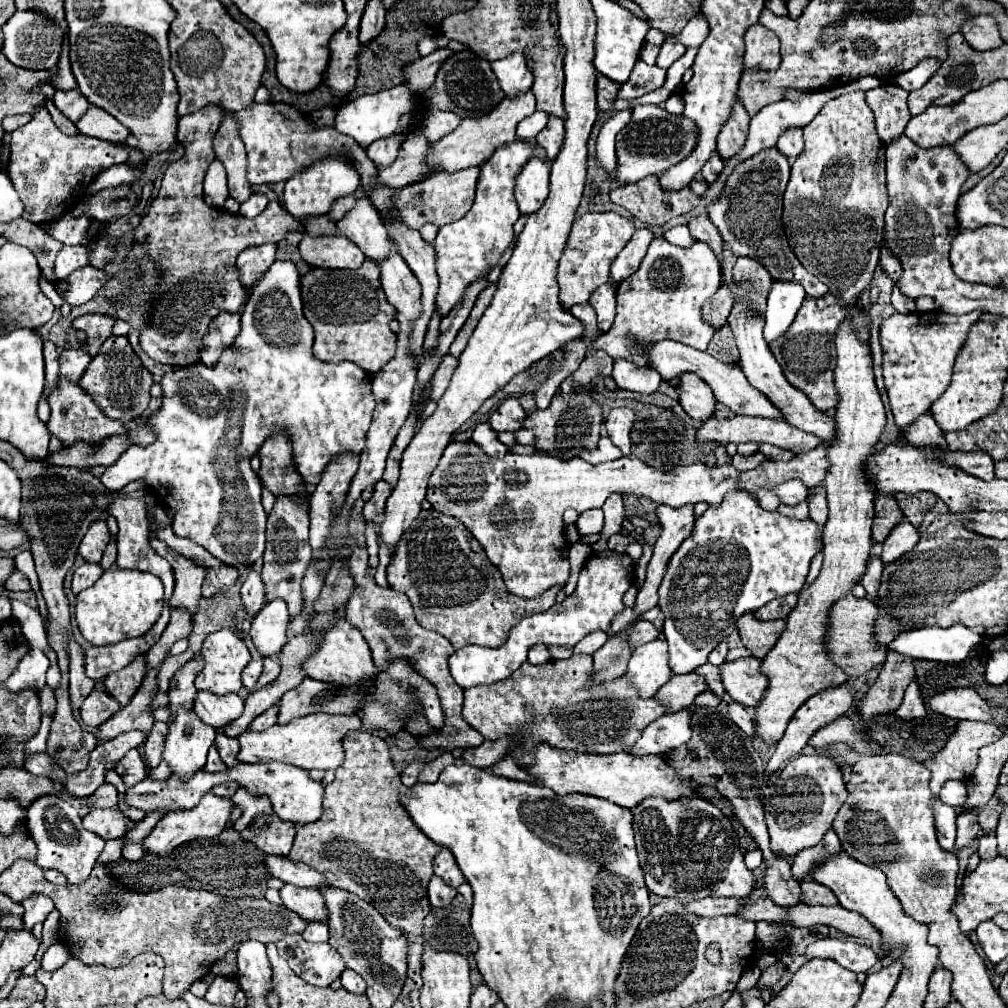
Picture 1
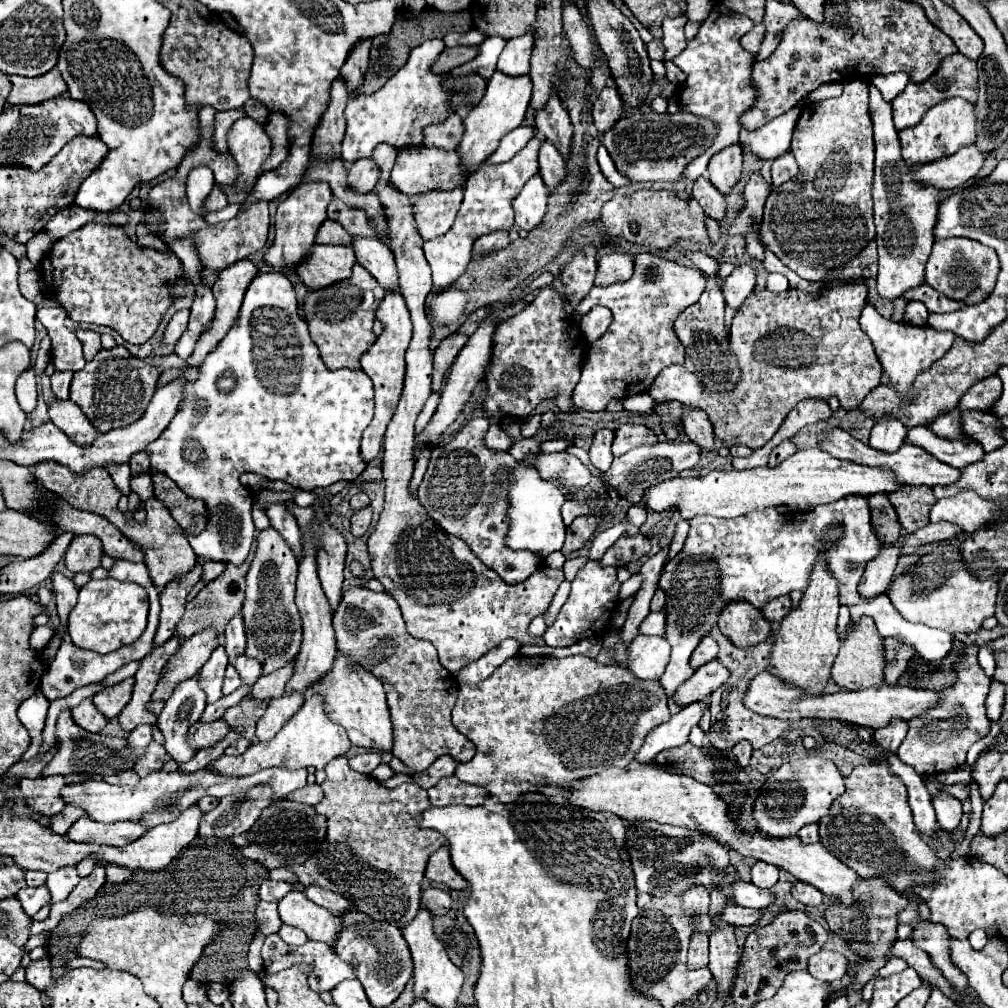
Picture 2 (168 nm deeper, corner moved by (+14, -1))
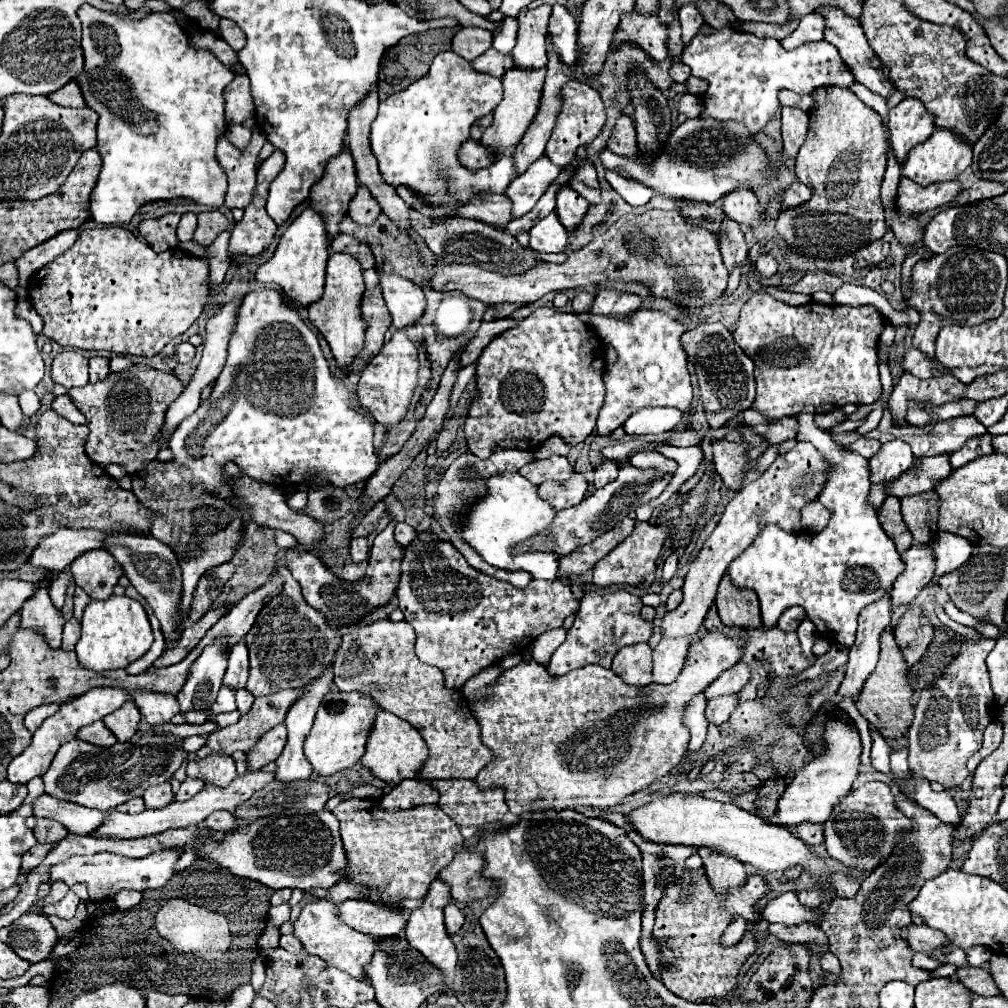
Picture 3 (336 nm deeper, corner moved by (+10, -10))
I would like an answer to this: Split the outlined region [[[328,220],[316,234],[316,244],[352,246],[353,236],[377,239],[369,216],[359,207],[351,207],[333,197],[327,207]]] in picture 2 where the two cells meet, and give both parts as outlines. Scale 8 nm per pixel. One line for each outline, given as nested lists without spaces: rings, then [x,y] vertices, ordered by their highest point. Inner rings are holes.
[[[333,197],[327,207],[327,217],[337,221],[350,236],[377,239],[377,232],[369,222],[369,216],[359,207],[351,207],[337,197]]]
[[[328,219],[319,227],[316,244],[352,246],[353,236],[350,236],[340,223]]]

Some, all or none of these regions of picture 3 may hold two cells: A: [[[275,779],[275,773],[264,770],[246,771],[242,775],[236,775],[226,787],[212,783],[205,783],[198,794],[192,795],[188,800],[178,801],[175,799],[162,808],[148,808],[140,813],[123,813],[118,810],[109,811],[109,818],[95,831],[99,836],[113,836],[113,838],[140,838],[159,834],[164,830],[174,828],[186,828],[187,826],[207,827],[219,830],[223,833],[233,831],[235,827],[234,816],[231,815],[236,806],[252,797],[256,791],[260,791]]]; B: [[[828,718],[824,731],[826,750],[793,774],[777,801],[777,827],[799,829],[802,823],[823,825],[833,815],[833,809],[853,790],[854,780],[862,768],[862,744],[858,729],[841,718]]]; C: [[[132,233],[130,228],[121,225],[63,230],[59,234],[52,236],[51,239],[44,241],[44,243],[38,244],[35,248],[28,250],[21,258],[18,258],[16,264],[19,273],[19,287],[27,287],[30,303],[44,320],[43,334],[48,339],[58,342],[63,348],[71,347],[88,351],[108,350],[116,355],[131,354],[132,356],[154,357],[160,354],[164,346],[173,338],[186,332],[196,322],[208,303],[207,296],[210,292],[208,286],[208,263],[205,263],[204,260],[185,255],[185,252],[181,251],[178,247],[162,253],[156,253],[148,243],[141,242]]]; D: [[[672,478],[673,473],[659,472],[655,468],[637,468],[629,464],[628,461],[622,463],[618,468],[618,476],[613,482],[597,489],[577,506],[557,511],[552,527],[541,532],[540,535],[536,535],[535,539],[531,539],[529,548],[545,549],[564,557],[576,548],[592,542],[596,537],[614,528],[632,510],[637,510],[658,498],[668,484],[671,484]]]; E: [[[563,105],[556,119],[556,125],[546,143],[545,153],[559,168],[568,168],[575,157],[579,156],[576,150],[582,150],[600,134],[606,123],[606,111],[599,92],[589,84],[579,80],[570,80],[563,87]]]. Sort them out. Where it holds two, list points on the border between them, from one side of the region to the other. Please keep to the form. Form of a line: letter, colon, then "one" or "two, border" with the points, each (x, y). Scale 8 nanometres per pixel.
A: two, border (230, 813), (225, 809), (214, 810), (203, 821), (202, 826)
B: one
C: two, border (81, 229), (75, 241), (53, 260), (42, 266), (28, 280), (27, 286)
D: one
E: one

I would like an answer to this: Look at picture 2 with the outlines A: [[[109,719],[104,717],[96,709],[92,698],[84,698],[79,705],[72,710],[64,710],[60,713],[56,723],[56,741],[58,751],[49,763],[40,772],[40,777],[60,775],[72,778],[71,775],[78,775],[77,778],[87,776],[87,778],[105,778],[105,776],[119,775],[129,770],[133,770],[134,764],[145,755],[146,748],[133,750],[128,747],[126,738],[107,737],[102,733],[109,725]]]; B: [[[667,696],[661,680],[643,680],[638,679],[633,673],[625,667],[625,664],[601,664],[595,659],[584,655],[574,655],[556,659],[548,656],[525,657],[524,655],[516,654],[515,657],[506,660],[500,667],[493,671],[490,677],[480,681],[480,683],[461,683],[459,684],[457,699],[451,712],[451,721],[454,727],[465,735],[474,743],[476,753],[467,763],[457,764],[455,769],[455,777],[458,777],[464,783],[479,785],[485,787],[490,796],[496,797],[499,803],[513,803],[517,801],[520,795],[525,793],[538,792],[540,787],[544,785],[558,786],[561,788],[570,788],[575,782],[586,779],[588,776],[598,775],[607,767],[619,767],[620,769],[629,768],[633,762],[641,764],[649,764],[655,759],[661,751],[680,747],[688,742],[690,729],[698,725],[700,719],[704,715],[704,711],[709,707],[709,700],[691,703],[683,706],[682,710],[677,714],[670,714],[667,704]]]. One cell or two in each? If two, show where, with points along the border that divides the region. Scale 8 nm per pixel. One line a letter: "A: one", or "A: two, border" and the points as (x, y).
A: two, border (71, 710), (70, 715), (78, 725), (88, 731), (101, 732)
B: two, border (671, 714), (665, 722), (661, 722), (647, 733), (635, 752), (635, 761)

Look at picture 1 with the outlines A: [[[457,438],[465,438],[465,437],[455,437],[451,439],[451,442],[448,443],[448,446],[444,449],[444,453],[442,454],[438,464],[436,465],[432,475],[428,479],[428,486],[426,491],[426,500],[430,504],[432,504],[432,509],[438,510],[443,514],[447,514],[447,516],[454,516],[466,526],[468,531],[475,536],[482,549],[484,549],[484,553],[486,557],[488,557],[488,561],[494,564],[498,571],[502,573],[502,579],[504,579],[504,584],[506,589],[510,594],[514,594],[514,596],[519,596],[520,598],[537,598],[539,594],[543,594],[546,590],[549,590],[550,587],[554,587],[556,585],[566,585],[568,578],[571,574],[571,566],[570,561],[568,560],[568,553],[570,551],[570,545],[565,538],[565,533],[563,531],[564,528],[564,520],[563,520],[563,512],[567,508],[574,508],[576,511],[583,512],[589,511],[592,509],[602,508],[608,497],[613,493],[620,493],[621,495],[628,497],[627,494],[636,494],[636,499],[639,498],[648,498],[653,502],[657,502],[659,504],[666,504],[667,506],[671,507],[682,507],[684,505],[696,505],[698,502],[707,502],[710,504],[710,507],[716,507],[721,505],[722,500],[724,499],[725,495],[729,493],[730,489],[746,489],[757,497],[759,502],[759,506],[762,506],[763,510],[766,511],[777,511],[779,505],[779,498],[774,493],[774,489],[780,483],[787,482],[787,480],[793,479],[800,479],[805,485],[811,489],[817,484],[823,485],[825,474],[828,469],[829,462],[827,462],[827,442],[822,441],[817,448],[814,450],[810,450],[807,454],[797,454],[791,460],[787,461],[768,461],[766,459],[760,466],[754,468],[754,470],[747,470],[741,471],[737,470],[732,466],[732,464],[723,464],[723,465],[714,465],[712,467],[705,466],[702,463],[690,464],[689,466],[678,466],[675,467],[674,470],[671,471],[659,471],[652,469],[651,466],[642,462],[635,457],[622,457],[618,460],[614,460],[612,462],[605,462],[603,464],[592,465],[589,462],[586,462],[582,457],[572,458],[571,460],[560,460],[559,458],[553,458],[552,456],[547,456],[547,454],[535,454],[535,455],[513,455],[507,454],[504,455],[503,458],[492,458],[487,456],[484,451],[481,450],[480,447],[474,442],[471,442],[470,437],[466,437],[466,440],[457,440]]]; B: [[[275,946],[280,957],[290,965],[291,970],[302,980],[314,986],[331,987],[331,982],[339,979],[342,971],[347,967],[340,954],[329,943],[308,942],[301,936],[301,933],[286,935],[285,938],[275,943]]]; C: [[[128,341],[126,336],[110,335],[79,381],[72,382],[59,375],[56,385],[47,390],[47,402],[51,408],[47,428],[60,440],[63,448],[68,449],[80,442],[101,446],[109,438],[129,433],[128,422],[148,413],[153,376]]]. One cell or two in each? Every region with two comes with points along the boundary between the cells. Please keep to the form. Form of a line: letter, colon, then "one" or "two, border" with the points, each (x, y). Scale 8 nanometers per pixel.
A: one
B: one
C: two, border (79, 381), (81, 387), (108, 417), (114, 417), (127, 423)

